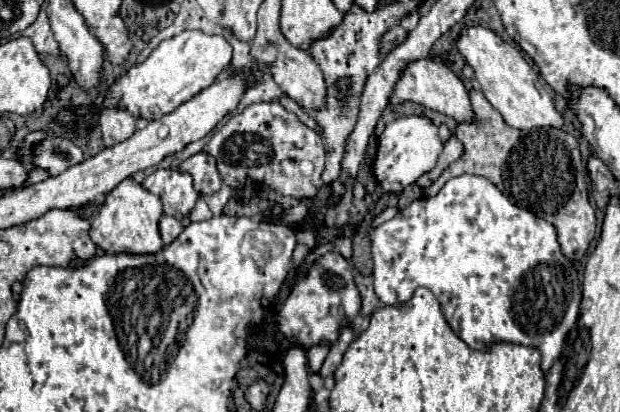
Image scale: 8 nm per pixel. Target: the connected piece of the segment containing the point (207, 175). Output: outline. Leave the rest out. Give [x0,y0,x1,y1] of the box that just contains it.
[179,151,221,193]

